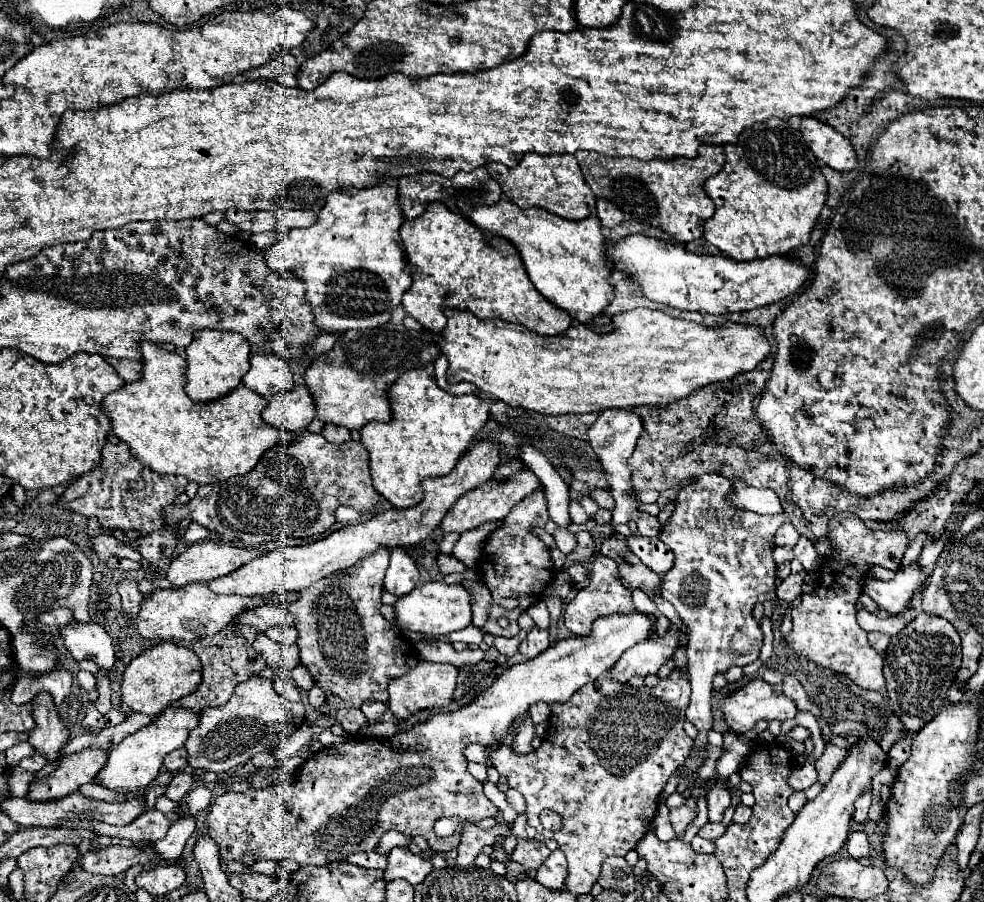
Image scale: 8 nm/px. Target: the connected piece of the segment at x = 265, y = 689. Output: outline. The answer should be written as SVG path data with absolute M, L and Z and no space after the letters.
M255 675L249 681L239 683L233 697L223 707L199 713L199 725L189 733L185 741L187 761L193 769L213 771L217 775L229 773L235 767L247 763L253 755L271 751L277 745L285 743L289 735L303 723L303 719L303 703L291 703L283 699L275 691L273 681Z

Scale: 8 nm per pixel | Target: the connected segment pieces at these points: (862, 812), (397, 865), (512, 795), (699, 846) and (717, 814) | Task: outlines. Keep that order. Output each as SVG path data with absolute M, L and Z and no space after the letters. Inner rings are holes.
M871 787L865 789L857 801L855 801L855 813L853 813L853 819L855 821L865 821L867 819L867 811L869 811L869 805L871 805Z
M393 847L389 853L389 865L385 869L385 881L405 879L411 885L417 885L431 873L431 869L431 861L423 859L421 855L411 853L407 847Z
M507 789L505 795L507 795L507 801L513 805L513 809L515 809L517 813L523 813L523 811L525 811L525 799L523 799L523 795L519 795L519 791Z
M695 836L690 844L699 853L713 853L715 851L715 843L711 843L711 841L703 839L700 836Z
M715 785L707 793L707 811L709 811L709 821L721 823L723 821L723 811L731 805L729 791L723 789L721 785Z

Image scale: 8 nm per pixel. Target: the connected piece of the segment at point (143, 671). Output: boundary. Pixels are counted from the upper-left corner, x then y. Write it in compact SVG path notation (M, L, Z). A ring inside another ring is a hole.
M161 643L147 649L129 663L129 667L123 673L121 701L131 711L139 711L155 717L171 703L193 693L199 687L199 683L201 683L201 661L195 655L195 651L175 643Z

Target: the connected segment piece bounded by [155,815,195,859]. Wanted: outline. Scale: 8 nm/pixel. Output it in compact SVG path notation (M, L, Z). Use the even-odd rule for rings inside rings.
M193 815L179 819L177 823L171 825L169 833L161 841L155 843L157 853L163 859L177 859L187 843L187 839L193 835L193 831L195 831L195 817Z

